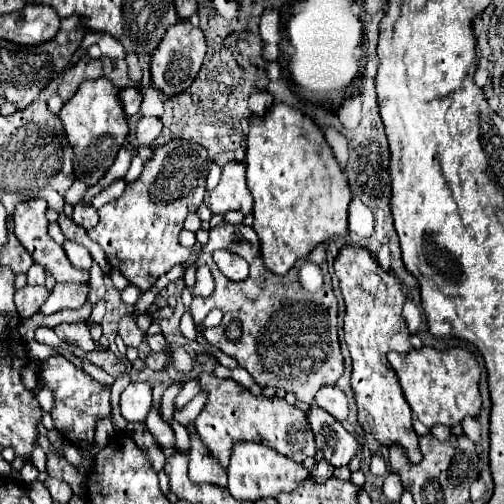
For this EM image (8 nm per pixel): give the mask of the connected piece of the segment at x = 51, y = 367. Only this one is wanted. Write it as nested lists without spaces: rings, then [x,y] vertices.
[[[53,355],[43,361],[43,367],[39,371],[39,381],[43,387],[53,391],[53,409],[51,417],[55,423],[55,429],[77,449],[91,449],[97,421],[107,419],[111,413],[111,389],[107,385],[99,385],[93,377],[89,377],[83,369],[73,365],[69,359],[61,355]]]

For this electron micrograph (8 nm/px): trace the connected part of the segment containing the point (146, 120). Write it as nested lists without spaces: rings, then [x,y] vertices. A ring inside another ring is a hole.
[[[141,117],[137,121],[137,137],[135,137],[135,145],[139,147],[153,147],[155,137],[161,133],[163,123],[157,117]]]

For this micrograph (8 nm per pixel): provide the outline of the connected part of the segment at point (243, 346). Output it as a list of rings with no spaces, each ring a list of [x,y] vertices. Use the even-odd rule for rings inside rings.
[[[223,221],[221,225],[217,225],[215,229],[211,229],[211,233],[209,233],[209,243],[205,245],[205,255],[207,255],[207,257],[211,257],[211,253],[213,253],[215,249],[225,249],[225,251],[229,251],[229,253],[235,253],[235,255],[239,255],[239,257],[243,257],[245,261],[249,261],[249,267],[251,267],[251,273],[249,273],[249,277],[247,277],[245,281],[239,281],[239,283],[235,283],[235,281],[231,281],[231,279],[227,279],[227,277],[225,277],[225,275],[223,275],[223,273],[219,271],[219,267],[217,267],[217,265],[211,265],[211,275],[213,275],[213,279],[215,279],[215,291],[213,291],[213,293],[211,293],[209,297],[193,297],[193,303],[191,303],[191,307],[189,307],[189,311],[191,311],[191,315],[193,315],[193,319],[195,319],[195,323],[197,323],[197,325],[201,325],[201,323],[205,321],[205,317],[207,317],[207,315],[209,315],[209,313],[211,313],[213,309],[219,309],[219,311],[223,313],[223,319],[221,319],[221,323],[219,323],[217,327],[211,327],[211,329],[205,329],[205,337],[207,337],[207,341],[209,341],[209,343],[217,343],[217,345],[219,345],[219,343],[225,343],[225,337],[223,337],[223,331],[225,331],[225,327],[227,327],[227,323],[229,323],[231,319],[239,319],[239,321],[241,321],[241,325],[243,325],[243,335],[241,335],[241,339],[239,339],[239,343],[237,343],[237,349],[221,349],[221,351],[223,351],[225,355],[229,355],[229,357],[233,357],[233,359],[235,359],[235,361],[239,363],[239,367],[243,367],[243,369],[247,369],[247,371],[251,373],[251,377],[253,377],[253,379],[257,381],[257,385],[261,385],[261,387],[265,387],[265,385],[271,385],[271,387],[275,387],[275,389],[285,389],[285,391],[291,391],[291,393],[295,393],[295,395],[297,395],[297,401],[305,401],[305,403],[313,403],[313,397],[315,397],[315,393],[317,393],[317,391],[319,391],[321,387],[325,387],[325,385],[333,385],[333,383],[337,383],[337,379],[339,379],[339,377],[343,375],[343,355],[341,355],[341,349],[339,349],[339,339],[337,339],[337,299],[335,299],[335,295],[333,295],[333,289],[331,289],[331,281],[325,281],[325,285],[323,285],[323,289],[321,289],[321,291],[317,291],[317,293],[307,293],[307,291],[305,291],[305,289],[303,289],[303,287],[299,285],[299,279],[297,279],[297,273],[299,273],[299,271],[297,271],[297,267],[293,267],[293,269],[291,269],[291,271],[289,271],[287,275],[283,275],[283,277],[281,277],[281,275],[275,275],[275,273],[271,273],[271,271],[267,271],[267,267],[265,267],[265,263],[263,263],[263,257],[261,257],[261,251],[257,249],[257,241],[255,241],[253,237],[249,237],[249,239],[247,239],[247,233],[245,233],[245,231],[249,231],[249,227],[247,227],[247,225],[243,225],[243,223],[241,223],[241,225],[231,225],[231,223],[225,223],[225,221]],[[243,233],[245,233],[245,241],[241,241],[241,243],[233,243],[233,239],[231,239],[231,237],[235,237],[235,235],[239,235],[239,237],[241,237]]]

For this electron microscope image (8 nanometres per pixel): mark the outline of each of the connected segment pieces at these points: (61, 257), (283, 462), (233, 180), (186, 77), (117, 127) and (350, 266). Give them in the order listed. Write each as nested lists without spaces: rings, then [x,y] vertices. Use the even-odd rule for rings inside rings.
[[[29,199],[29,201],[23,201],[15,207],[15,213],[13,213],[13,219],[15,219],[15,235],[17,239],[23,243],[23,247],[33,255],[35,263],[43,265],[49,273],[53,273],[55,281],[57,283],[63,283],[63,281],[87,281],[89,279],[89,273],[87,271],[79,271],[65,255],[63,247],[59,243],[55,243],[49,233],[47,233],[47,219],[45,219],[45,211],[47,211],[47,201],[45,199]]]
[[[235,443],[227,467],[227,477],[229,477],[227,489],[235,499],[257,501],[263,497],[277,497],[283,491],[293,491],[297,483],[303,481],[307,475],[309,469],[305,469],[303,463],[295,463],[293,459],[279,455],[275,449],[263,443]]]
[[[229,161],[223,167],[219,185],[209,193],[207,205],[213,213],[225,215],[227,211],[243,211],[245,215],[253,209],[253,197],[245,185],[245,163]]]
[[[179,19],[175,25],[171,25],[161,43],[157,45],[157,51],[151,55],[151,77],[153,77],[153,85],[163,91],[165,95],[175,95],[175,93],[183,93],[193,79],[197,77],[201,65],[203,65],[203,57],[207,51],[207,43],[205,43],[205,35],[201,29],[195,29],[187,19]]]
[[[103,77],[85,81],[73,95],[73,99],[69,99],[61,109],[59,117],[75,151],[73,163],[77,177],[85,179],[87,183],[97,183],[109,171],[129,135],[129,125],[123,115],[123,103],[119,103],[119,87],[111,87],[111,83],[107,83],[107,79]]]
[[[345,245],[335,257],[335,275],[339,279],[339,289],[345,299],[345,343],[353,359],[351,387],[355,393],[355,403],[359,411],[359,423],[367,433],[373,433],[383,445],[399,443],[407,449],[413,463],[423,459],[417,443],[417,433],[411,425],[411,409],[399,391],[399,379],[391,371],[387,361],[387,351],[407,353],[411,349],[409,329],[401,315],[405,305],[405,293],[393,271],[385,271],[377,259],[363,247]]]

